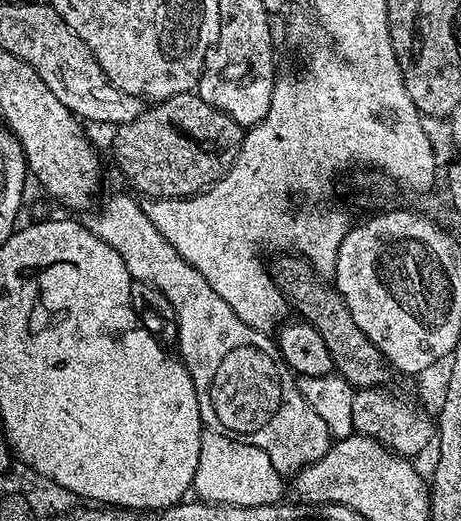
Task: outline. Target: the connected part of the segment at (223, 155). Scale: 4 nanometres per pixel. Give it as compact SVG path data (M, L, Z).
M196 92L171 96L166 102L159 102L142 109L135 120L116 127L113 138L113 158L121 174L138 190L138 195L149 200L158 198L179 198L201 193L202 190L224 178L230 166L241 151L245 130L231 116L219 112L203 101Z

